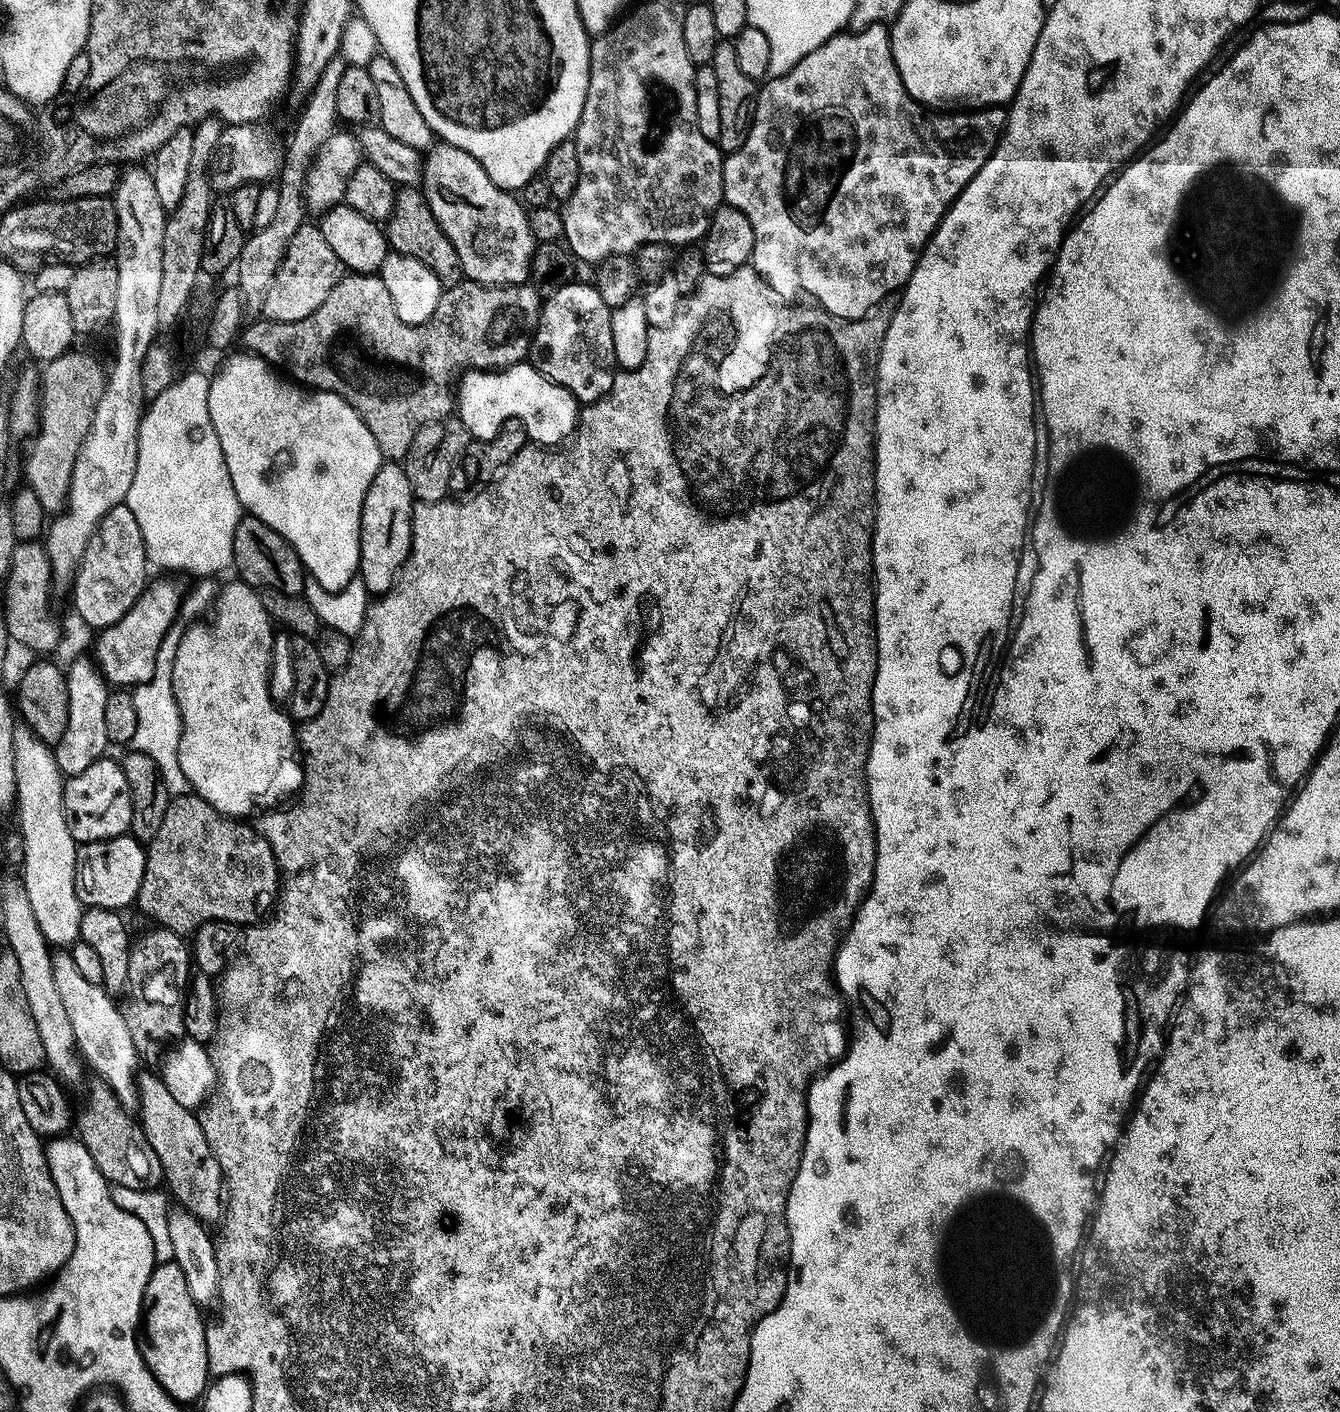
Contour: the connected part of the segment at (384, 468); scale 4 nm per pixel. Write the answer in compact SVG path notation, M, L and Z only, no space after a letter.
M403 463L381 464L374 482L370 482L370 490L362 506L360 563L358 565L361 577L389 576L389 578L395 578L400 575L406 562L412 556L412 519L416 505L416 495L410 486L410 478L406 478Z

